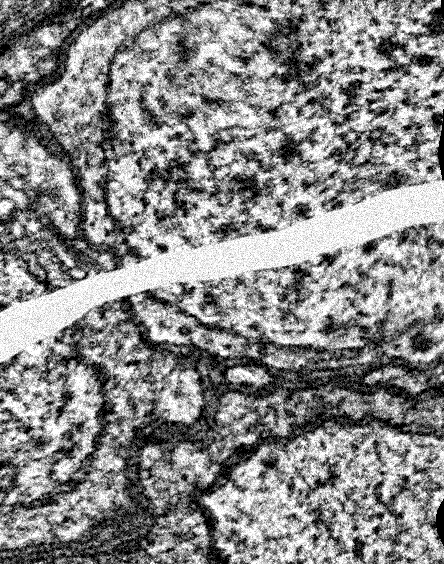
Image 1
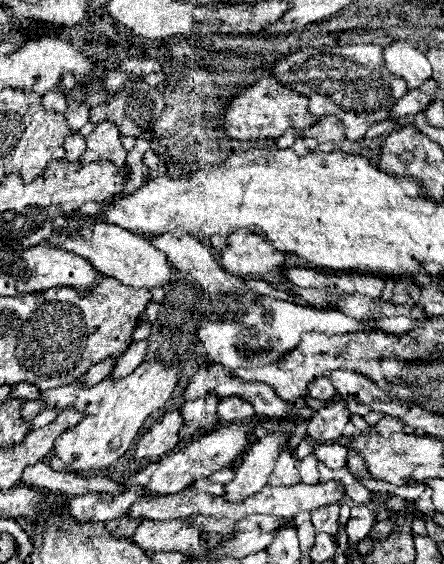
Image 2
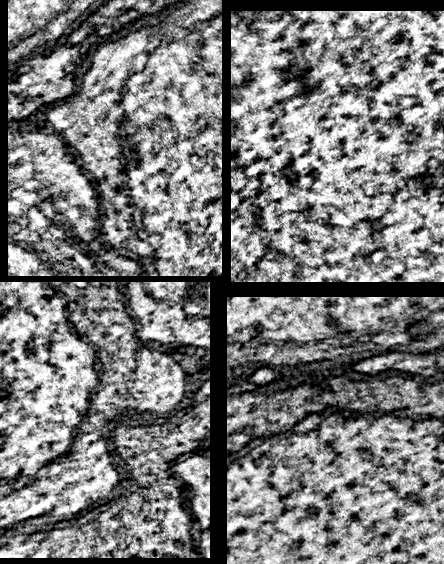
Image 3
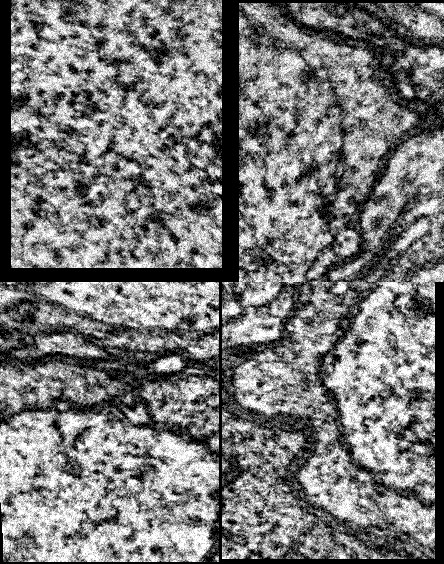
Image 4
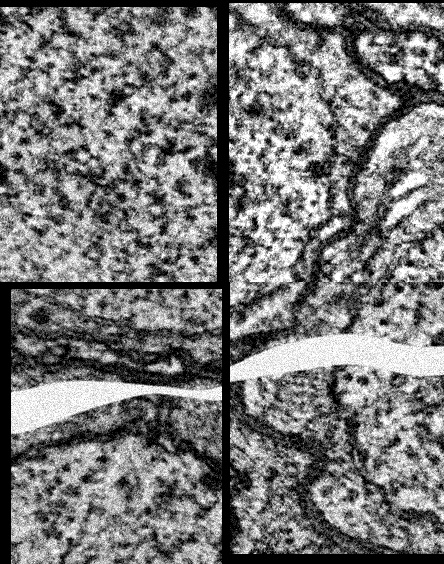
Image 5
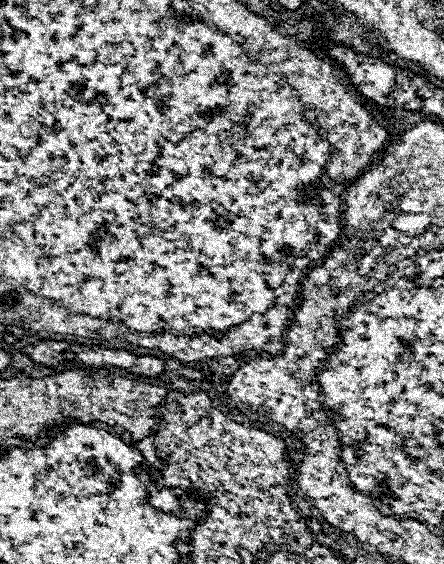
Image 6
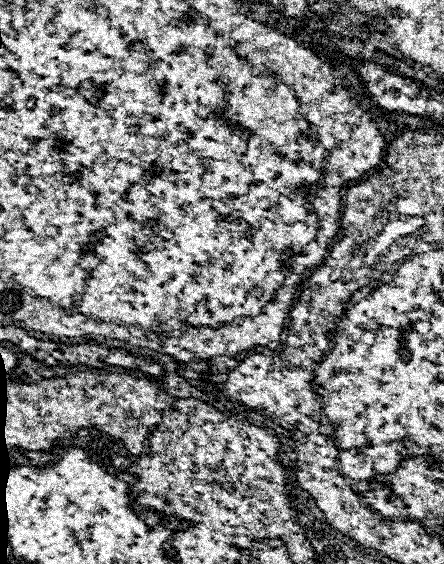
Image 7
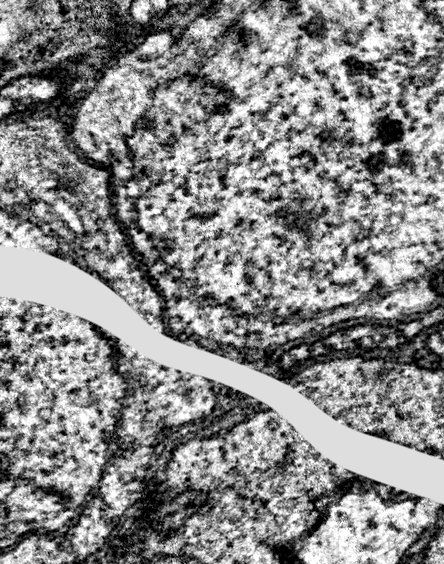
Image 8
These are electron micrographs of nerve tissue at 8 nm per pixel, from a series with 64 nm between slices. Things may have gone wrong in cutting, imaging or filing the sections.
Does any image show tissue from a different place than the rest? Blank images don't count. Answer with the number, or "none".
2

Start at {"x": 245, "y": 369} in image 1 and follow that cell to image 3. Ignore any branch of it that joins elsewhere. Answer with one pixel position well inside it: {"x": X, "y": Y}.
{"x": 261, "y": 377}

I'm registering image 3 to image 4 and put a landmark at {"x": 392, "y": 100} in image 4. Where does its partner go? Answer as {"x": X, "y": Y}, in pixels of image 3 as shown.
{"x": 77, "y": 102}

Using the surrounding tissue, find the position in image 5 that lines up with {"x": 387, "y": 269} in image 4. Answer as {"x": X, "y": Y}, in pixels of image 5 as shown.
{"x": 380, "y": 247}

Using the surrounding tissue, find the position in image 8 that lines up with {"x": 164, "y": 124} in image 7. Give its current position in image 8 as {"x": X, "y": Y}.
{"x": 288, "y": 102}

